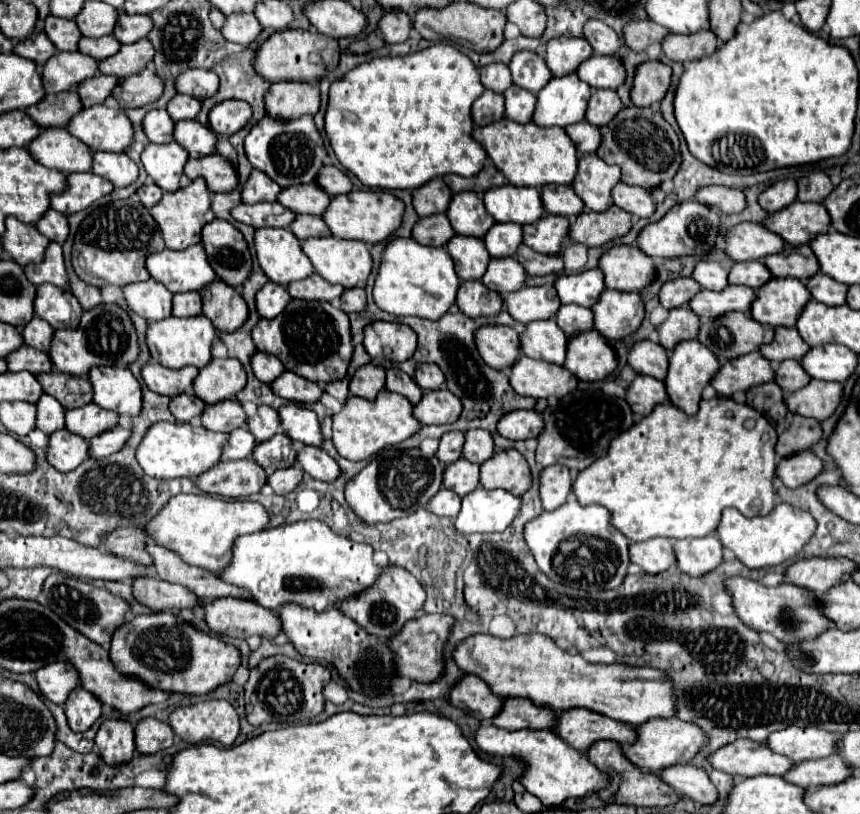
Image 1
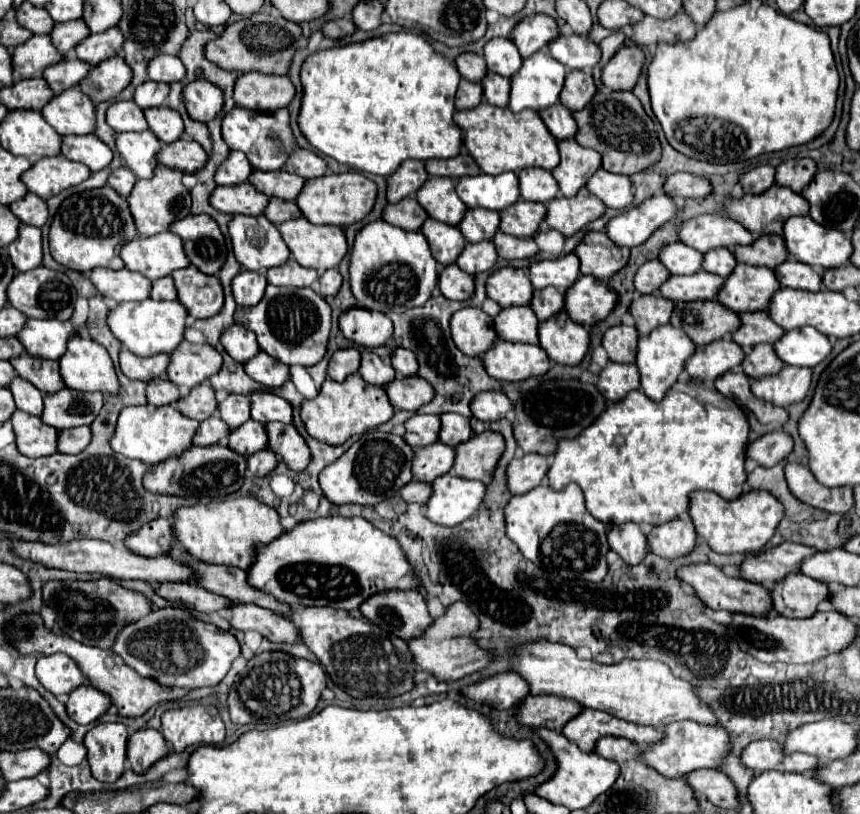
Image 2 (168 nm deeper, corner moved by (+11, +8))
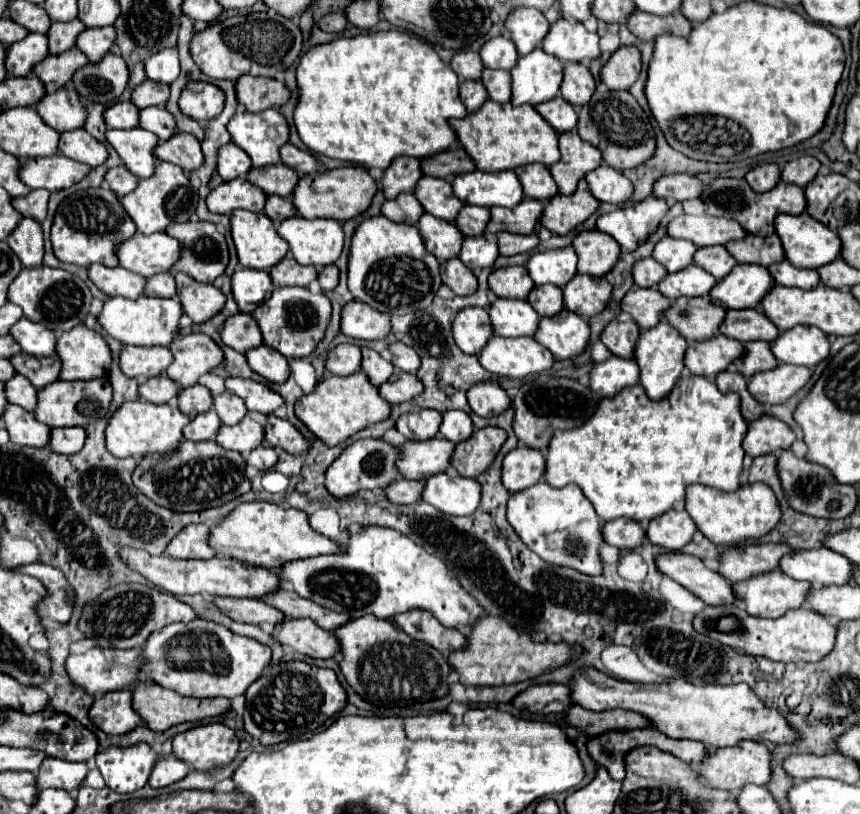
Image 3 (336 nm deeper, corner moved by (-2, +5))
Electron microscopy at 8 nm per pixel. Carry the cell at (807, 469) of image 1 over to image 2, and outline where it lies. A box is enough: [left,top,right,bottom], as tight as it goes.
[747,431,793,467]

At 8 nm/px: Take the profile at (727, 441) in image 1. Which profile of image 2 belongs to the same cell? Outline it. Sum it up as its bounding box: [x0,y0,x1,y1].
[547,381,751,525]

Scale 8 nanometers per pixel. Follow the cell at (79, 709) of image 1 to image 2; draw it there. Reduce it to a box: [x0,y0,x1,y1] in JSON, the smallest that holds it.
[65,685,109,725]

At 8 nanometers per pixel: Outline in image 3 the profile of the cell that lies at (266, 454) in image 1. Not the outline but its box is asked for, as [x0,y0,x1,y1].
[216,416,264,456]

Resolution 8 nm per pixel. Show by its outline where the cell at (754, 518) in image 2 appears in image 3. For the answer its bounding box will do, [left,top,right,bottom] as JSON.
[686,482,780,546]

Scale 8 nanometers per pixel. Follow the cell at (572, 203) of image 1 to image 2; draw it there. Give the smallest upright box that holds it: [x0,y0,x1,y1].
[519,167,559,203]

